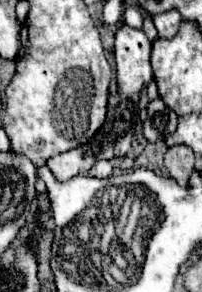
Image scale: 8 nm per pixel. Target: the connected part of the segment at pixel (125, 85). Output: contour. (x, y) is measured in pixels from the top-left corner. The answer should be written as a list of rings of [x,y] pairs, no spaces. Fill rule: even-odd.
[[[123,24],[117,30],[115,36],[115,60],[117,60],[117,82],[119,82],[119,96],[115,100],[109,100],[109,112],[107,112],[107,120],[105,124],[97,130],[97,134],[87,142],[81,144],[69,152],[57,154],[53,156],[47,166],[53,172],[57,182],[65,182],[73,176],[79,174],[89,174],[91,166],[105,158],[105,160],[113,160],[117,156],[125,156],[131,150],[131,140],[133,140],[133,126],[131,126],[131,118],[133,118],[133,110],[139,102],[139,90],[153,80],[153,70],[151,70],[151,42],[145,38],[143,30],[135,30],[127,24]]]

